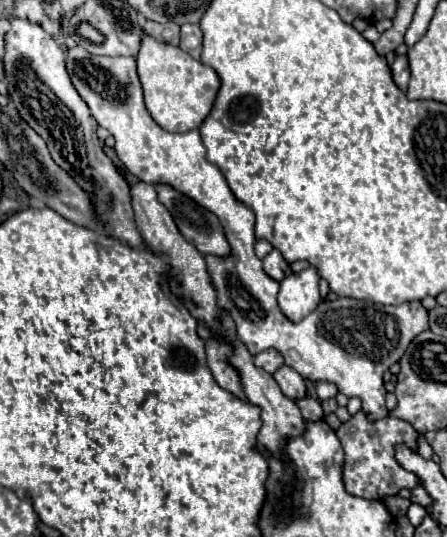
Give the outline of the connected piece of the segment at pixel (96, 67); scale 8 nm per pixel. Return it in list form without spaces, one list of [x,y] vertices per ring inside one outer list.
[[[74,46],[68,50],[66,66],[74,88],[92,110],[96,122],[114,136],[114,150],[128,172],[148,184],[170,184],[218,216],[230,244],[230,254],[204,256],[206,270],[216,290],[218,306],[232,316],[236,334],[248,352],[256,356],[262,350],[276,348],[286,364],[302,378],[310,382],[334,382],[348,398],[358,396],[362,400],[362,410],[366,410],[372,420],[388,416],[382,374],[390,364],[402,358],[408,342],[412,342],[416,334],[428,330],[428,310],[420,302],[382,306],[368,300],[336,298],[332,302],[324,300],[322,312],[314,310],[300,322],[288,320],[276,302],[280,284],[262,270],[262,260],[254,254],[254,212],[234,196],[218,166],[206,160],[198,130],[174,134],[162,130],[152,120],[144,106],[136,58],[94,56],[82,46]]]

